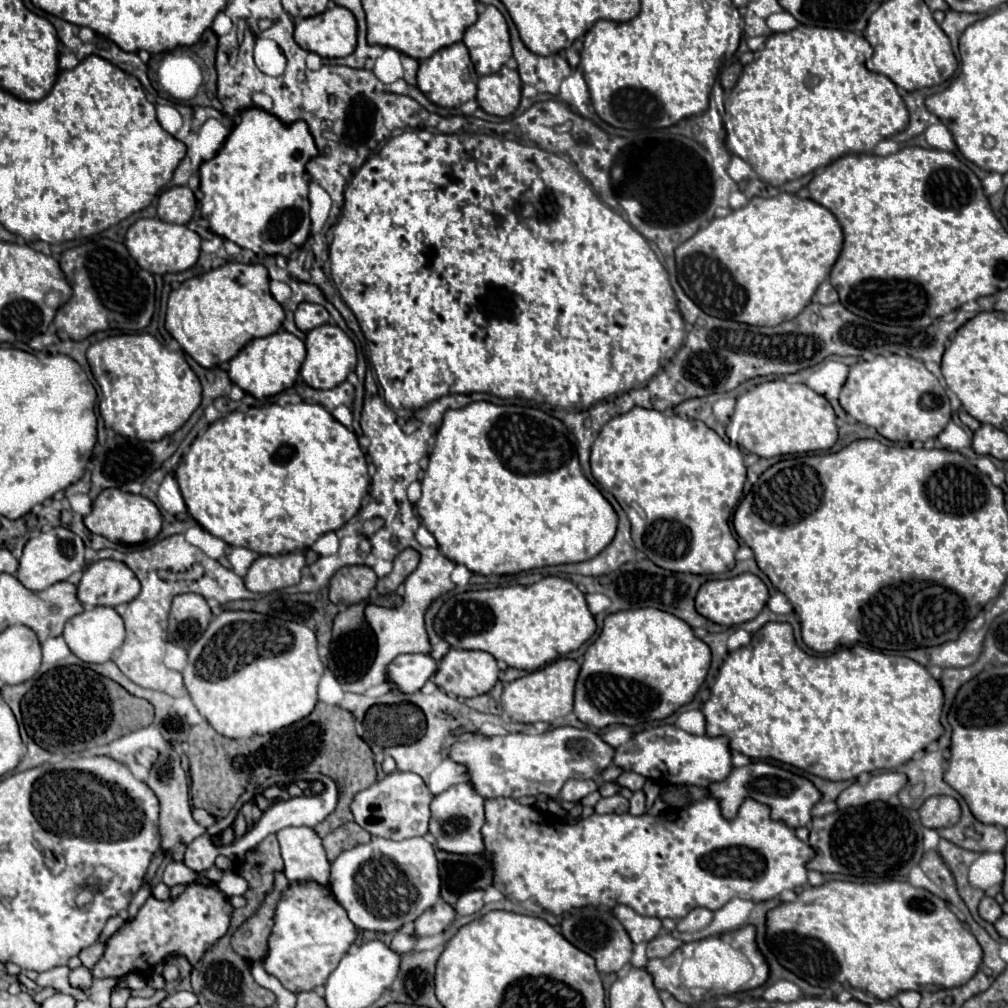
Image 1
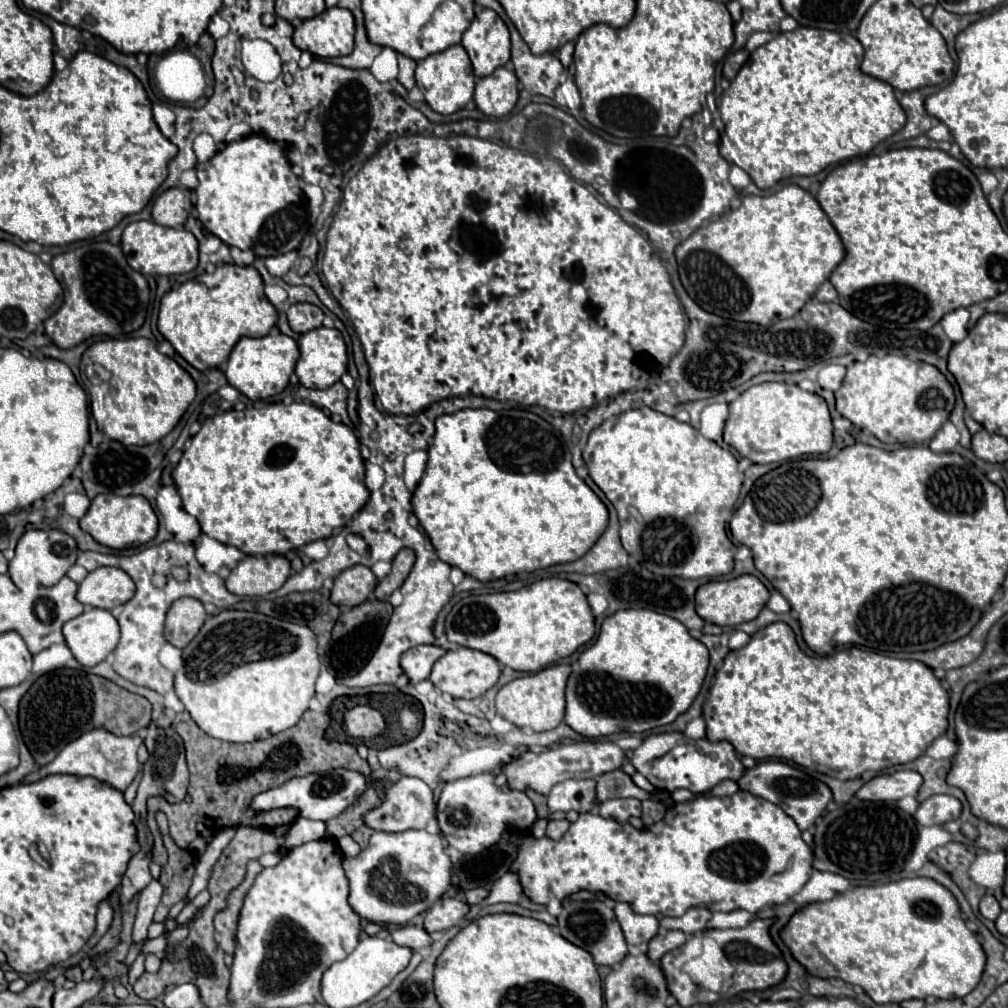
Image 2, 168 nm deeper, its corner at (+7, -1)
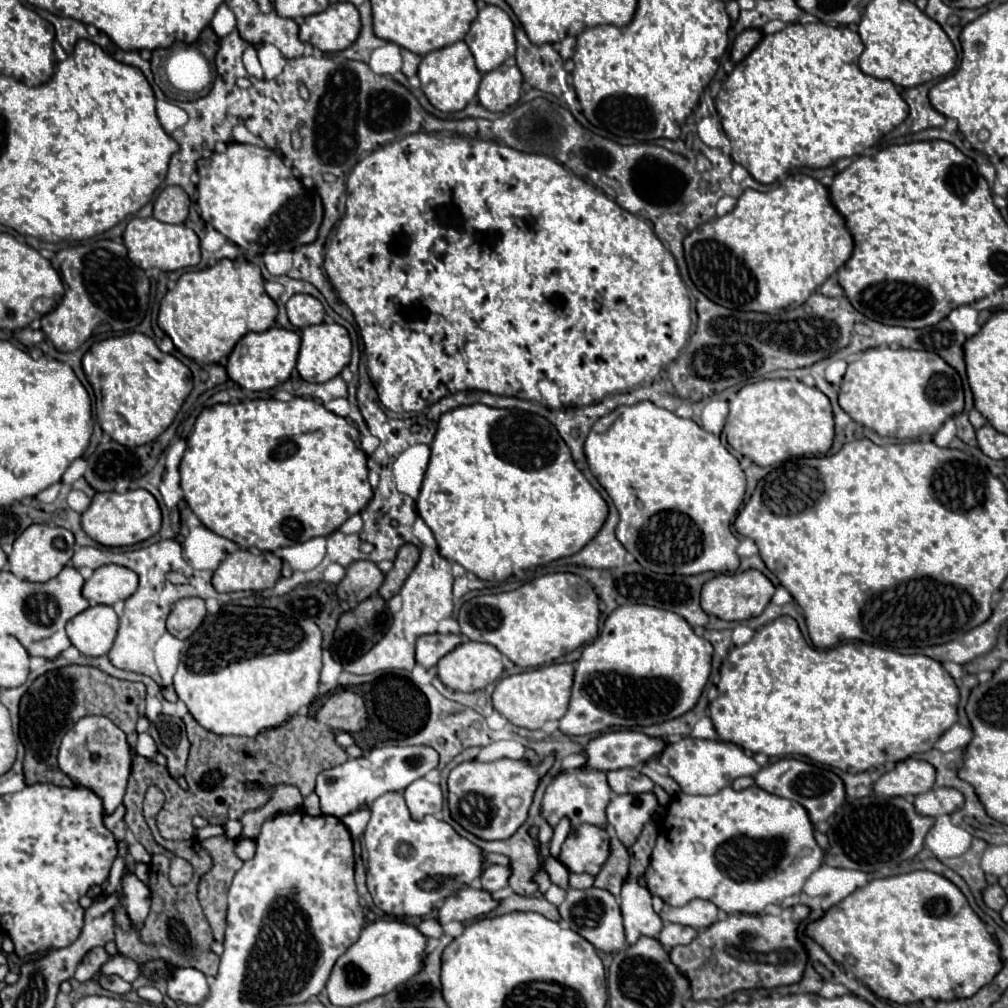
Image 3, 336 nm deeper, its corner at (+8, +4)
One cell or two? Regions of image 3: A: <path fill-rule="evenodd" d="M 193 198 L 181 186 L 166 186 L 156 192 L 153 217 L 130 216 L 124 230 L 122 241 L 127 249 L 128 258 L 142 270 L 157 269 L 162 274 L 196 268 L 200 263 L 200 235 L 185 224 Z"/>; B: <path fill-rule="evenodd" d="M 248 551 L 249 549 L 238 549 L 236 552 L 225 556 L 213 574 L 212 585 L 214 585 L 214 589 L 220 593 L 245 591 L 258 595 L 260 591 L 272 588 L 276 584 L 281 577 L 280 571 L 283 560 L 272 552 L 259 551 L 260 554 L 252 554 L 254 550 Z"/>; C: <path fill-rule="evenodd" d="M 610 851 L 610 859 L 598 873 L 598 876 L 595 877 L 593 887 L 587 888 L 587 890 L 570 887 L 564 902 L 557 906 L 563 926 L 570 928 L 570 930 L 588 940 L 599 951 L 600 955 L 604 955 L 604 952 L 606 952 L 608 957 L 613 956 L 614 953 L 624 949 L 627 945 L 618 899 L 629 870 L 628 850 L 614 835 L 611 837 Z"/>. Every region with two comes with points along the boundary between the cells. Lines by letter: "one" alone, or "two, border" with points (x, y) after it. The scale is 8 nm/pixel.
A: two, border (152, 217), (167, 223), (184, 223)
B: one
C: two, border (593, 887), (607, 889), (617, 899)

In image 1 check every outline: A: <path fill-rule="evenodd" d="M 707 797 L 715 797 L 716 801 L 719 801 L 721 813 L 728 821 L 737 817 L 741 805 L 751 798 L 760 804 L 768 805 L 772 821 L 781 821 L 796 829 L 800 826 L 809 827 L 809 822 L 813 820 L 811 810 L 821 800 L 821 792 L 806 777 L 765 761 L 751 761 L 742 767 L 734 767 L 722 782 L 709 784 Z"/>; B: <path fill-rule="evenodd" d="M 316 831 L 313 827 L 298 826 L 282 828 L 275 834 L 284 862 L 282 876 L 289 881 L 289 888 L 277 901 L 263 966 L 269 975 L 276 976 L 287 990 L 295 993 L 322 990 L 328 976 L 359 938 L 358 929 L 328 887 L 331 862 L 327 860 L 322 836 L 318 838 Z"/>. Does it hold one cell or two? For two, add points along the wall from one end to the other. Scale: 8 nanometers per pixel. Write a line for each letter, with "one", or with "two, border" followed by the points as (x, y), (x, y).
A: one
B: two, border (289, 883), (293, 881), (300, 884), (313, 880), (316, 883), (327, 886)

